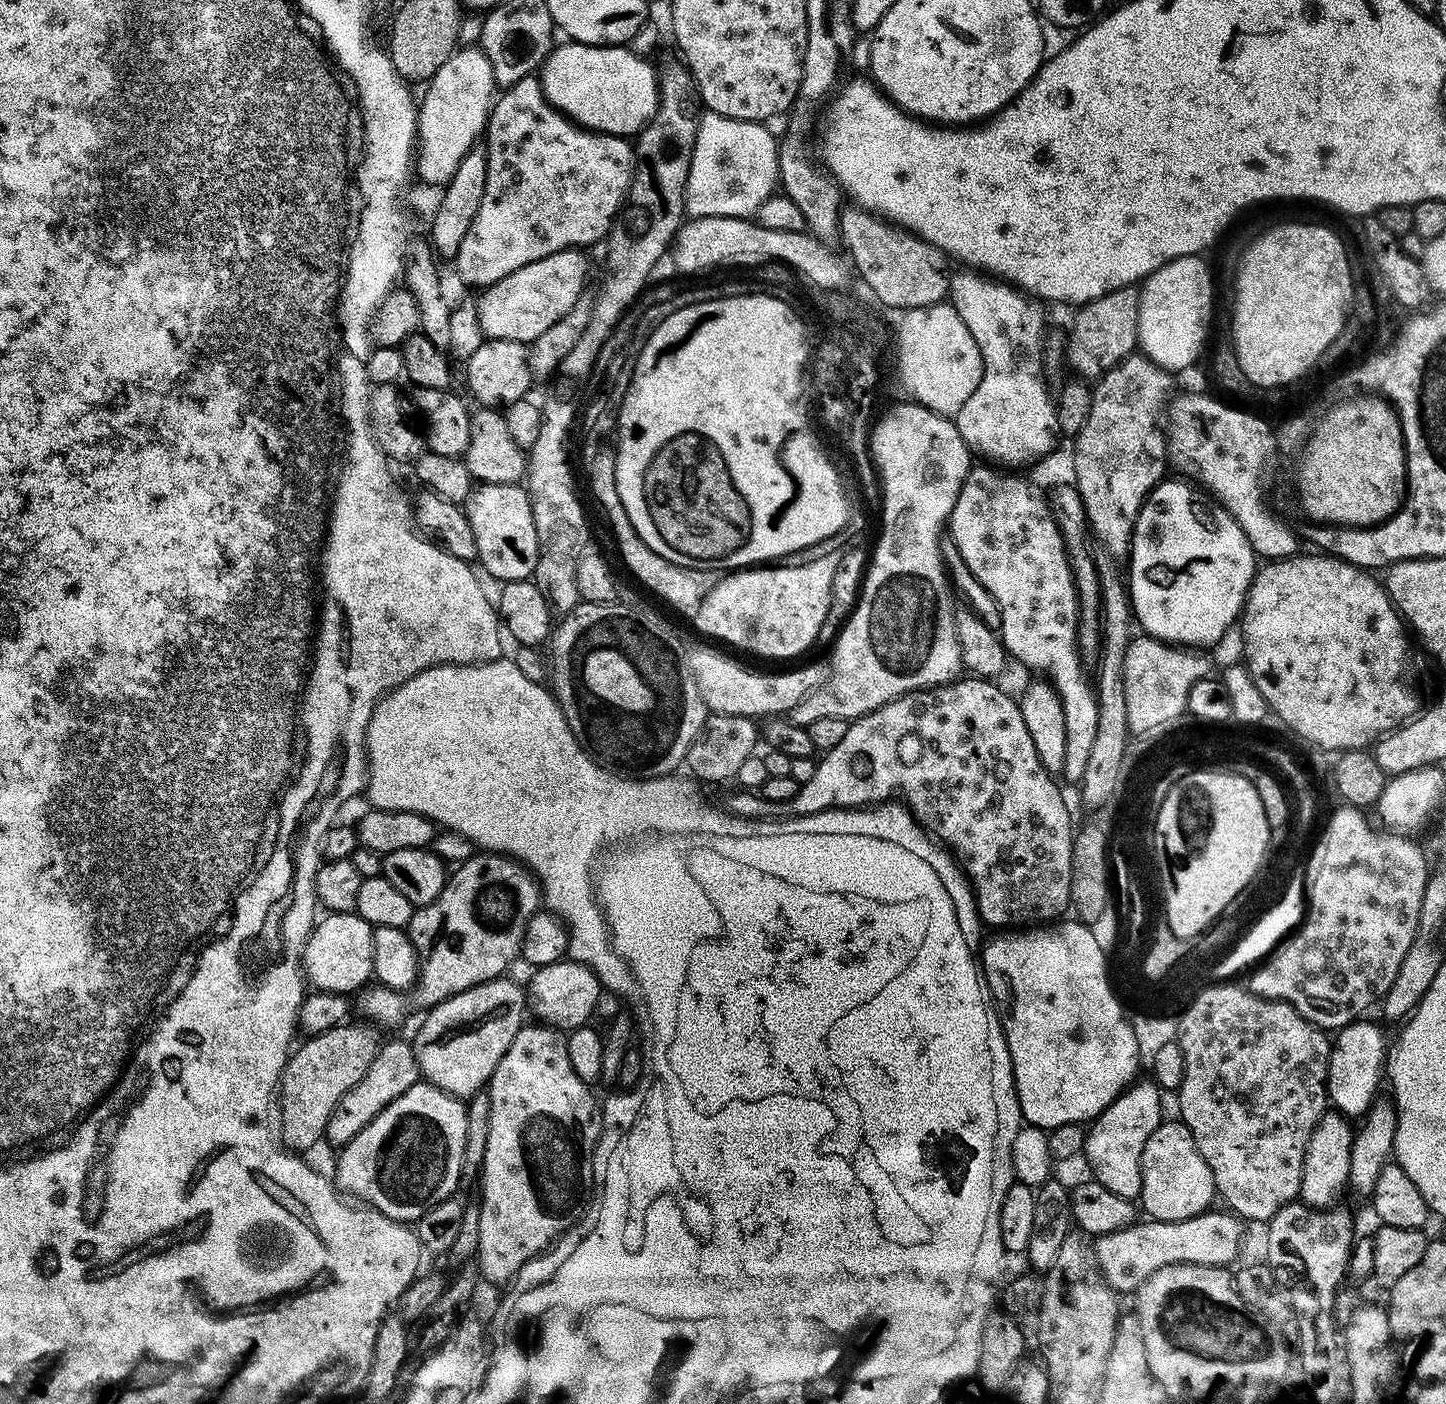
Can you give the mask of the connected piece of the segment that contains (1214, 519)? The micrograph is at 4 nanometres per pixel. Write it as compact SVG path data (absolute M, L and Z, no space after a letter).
M1164 478L1147 496L1144 501L1137 520L1135 522L1132 540L1130 542L1130 550L1128 555L1128 572L1126 568L1126 587L1129 597L1132 601L1132 611L1134 620L1137 625L1140 624L1147 635L1154 637L1156 640L1166 640L1169 644L1177 646L1191 646L1196 650L1204 650L1209 646L1207 644L1216 644L1228 632L1228 627L1232 623L1237 623L1238 617L1241 615L1244 601L1248 598L1248 587L1252 585L1252 577L1258 571L1258 557L1253 552L1248 535L1238 526L1238 522L1234 522L1231 514L1225 510L1216 500L1212 499L1207 492L1201 490L1195 483L1189 482L1184 478L1176 478L1180 480L1170 480Z

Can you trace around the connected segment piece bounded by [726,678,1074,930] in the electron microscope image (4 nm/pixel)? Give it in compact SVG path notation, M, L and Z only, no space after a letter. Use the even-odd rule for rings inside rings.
M957 678L952 681L950 684L942 684L938 688L923 688L920 692L907 692L904 696L897 697L896 700L889 701L888 704L884 704L880 708L874 709L872 712L868 712L865 716L860 716L856 720L849 723L848 729L846 730L846 735L843 736L842 742L838 742L838 746L827 749L823 753L824 757L819 757L816 769L814 770L814 778L810 778L810 782L799 785L796 789L796 793L792 795L791 800L766 800L761 798L755 791L752 790L737 790L738 792L734 793L732 797L729 798L728 804L726 803L727 811L731 812L733 816L745 816L747 820L778 820L781 818L787 818L790 816L809 816L810 814L818 814L819 812L827 812L830 808L863 808L865 806L875 806L881 802L888 802L893 799L892 796L895 792L901 792L904 797L902 797L903 803L906 805L909 812L912 813L912 819L924 829L927 835L935 838L941 845L947 846L956 863L960 866L960 871L964 873L971 889L972 889L972 898L976 901L976 911L978 913L979 919L984 920L988 924L993 924L996 927L996 930L1004 930L1009 926L1032 926L1037 922L1052 922L1057 918L1063 917L1065 913L1069 911L1070 901L1072 895L1070 894L1070 866L1072 865L1072 838L1074 835L1074 823L1072 824L1072 816L1068 813L1068 808L1064 805L1064 796L1060 793L1060 788L1055 784L1050 777L1048 770L1045 768L1044 764L1041 763L1038 758L1037 751L1034 750L1034 742L1030 738L1030 732L1026 730L1026 722L1022 722L1022 710L1020 709L1019 703L1015 699L1012 700L1003 692L1002 689L996 685L996 682L993 682L988 678Z

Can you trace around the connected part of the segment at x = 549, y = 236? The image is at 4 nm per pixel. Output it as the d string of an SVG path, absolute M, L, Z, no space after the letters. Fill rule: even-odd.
M535 75L514 82L495 97L486 125L486 147L486 191L454 257L457 274L476 290L483 290L506 278L506 274L514 274L514 270L522 270L522 266L530 266L530 262L538 262L550 254L567 248L584 250L587 244L599 240L601 243L628 199L628 187L636 168L633 145L625 137L581 128L557 112L544 96Z

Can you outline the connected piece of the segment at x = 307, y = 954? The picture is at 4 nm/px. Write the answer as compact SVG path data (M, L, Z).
M334 912L325 917L325 920L320 918L315 921L312 933L304 943L303 975L313 989L321 992L355 993L363 989L374 976L373 927L355 912Z

